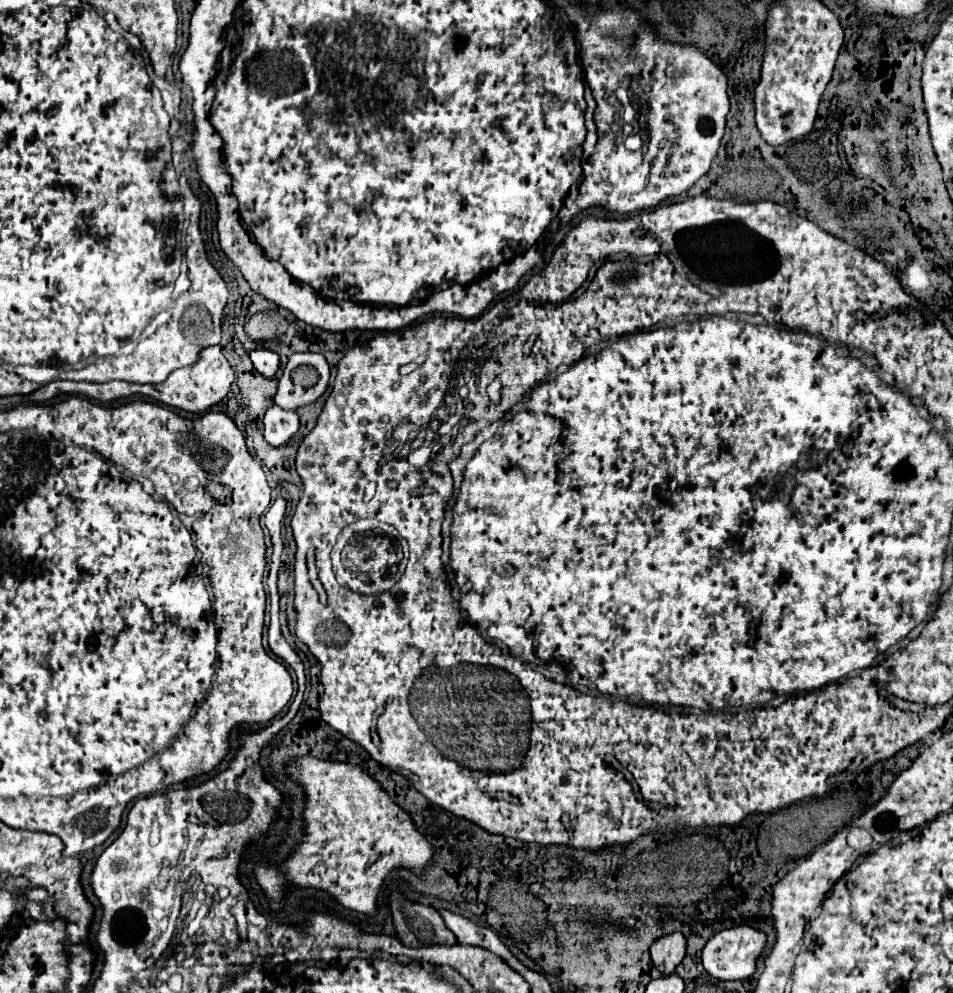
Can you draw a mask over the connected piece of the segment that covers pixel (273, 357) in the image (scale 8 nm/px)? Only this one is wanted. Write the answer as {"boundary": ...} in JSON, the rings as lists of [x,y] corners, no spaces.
{"boundary":[[[256,348],[250,352],[250,360],[254,364],[254,368],[266,376],[266,378],[272,378],[278,370],[278,364],[280,364],[280,358],[276,352],[272,350],[266,350],[266,348]]]}

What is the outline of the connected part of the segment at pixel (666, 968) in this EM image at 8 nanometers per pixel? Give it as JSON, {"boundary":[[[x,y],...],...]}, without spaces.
{"boundary":[[[680,932],[666,934],[650,946],[652,962],[662,974],[672,974],[674,968],[682,962],[684,954],[686,954],[686,938]]]}

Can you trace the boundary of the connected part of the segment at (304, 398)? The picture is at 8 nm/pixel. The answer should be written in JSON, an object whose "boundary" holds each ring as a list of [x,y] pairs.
{"boundary":[[[295,353],[284,368],[274,402],[282,410],[296,410],[306,406],[322,396],[329,386],[329,379],[330,366],[324,356]]]}

